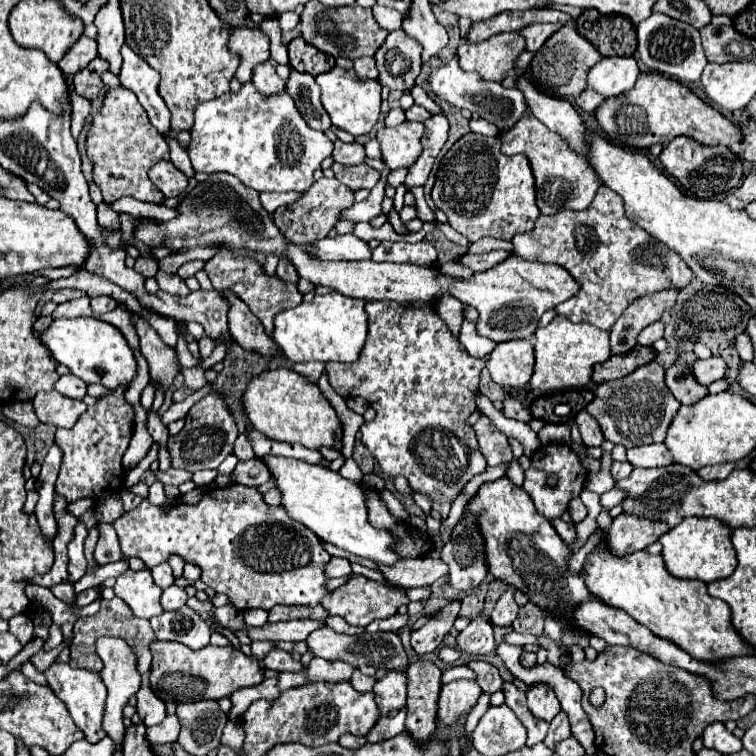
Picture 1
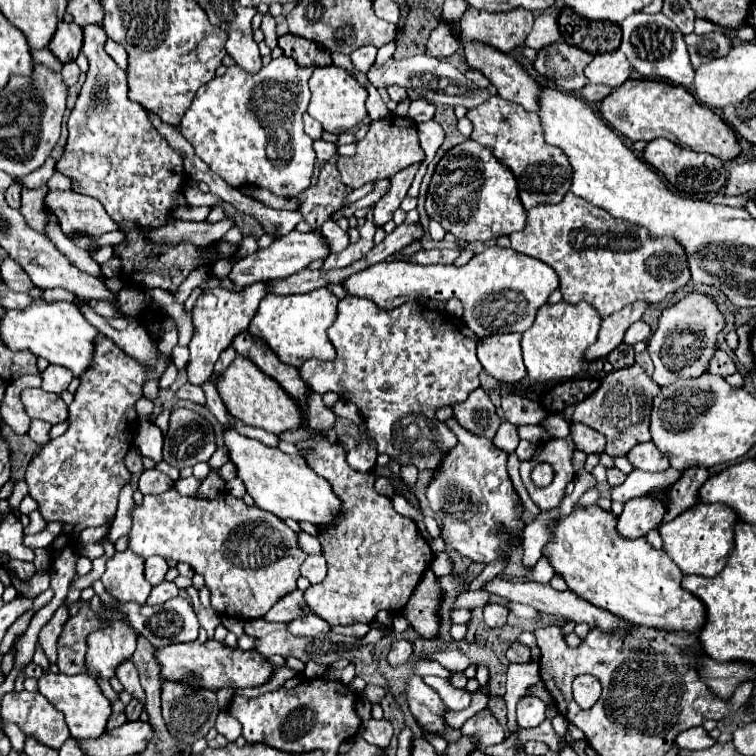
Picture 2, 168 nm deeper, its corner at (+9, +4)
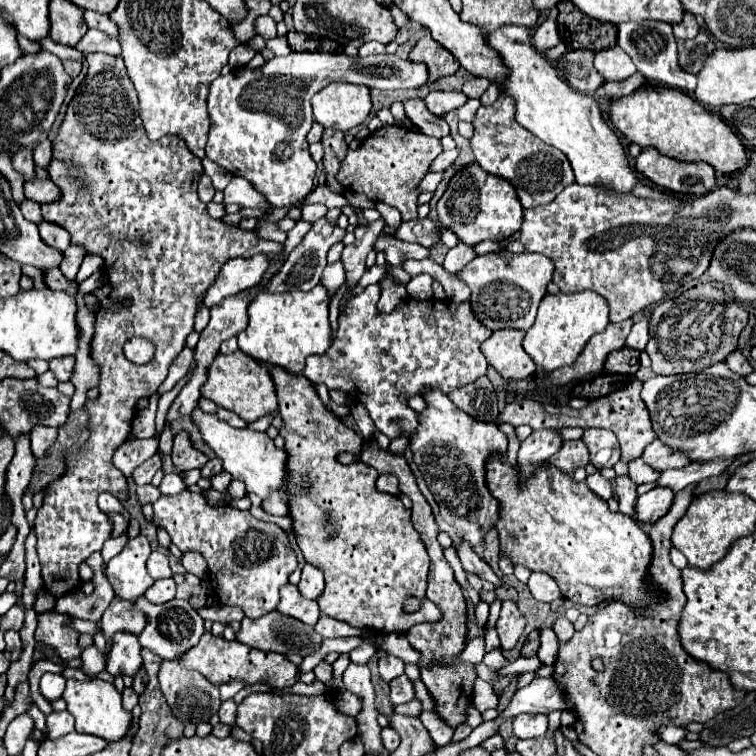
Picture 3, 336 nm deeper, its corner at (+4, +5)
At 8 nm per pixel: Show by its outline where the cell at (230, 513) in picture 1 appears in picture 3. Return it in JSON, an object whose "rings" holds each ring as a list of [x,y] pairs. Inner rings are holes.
{"rings":[[[183,490],[175,496],[161,496],[155,504],[153,522],[169,532],[171,542],[181,550],[197,550],[205,556],[211,574],[211,586],[221,604],[237,606],[245,612],[247,618],[261,618],[273,612],[279,604],[279,588],[287,584],[289,574],[297,568],[297,556],[289,546],[289,536],[277,526],[269,522],[261,522],[249,514],[249,510],[235,510],[231,506],[209,506],[201,494],[193,494]]]}

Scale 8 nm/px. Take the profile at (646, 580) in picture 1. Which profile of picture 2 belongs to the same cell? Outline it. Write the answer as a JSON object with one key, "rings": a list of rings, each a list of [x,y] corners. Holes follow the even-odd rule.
{"rings":[[[598,505],[574,509],[570,517],[562,519],[554,539],[544,547],[544,555],[578,597],[634,625],[686,633],[700,633],[704,627],[706,607],[696,595],[682,589],[684,573],[664,551],[652,549],[644,537],[620,537],[616,517]]]}

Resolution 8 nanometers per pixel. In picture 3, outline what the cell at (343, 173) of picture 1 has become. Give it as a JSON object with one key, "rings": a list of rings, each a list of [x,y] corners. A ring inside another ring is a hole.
{"rings":[[[383,126],[377,132],[369,134],[361,148],[349,150],[341,160],[341,168],[337,172],[337,182],[345,190],[361,192],[369,200],[379,200],[395,206],[401,212],[403,222],[417,218],[417,186],[429,172],[431,162],[443,152],[443,146],[437,138],[425,136],[421,132],[413,132],[399,126]]]}

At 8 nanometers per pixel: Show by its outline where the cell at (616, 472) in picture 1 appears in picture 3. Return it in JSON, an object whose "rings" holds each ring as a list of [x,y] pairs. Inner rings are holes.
{"rings":[[[619,476],[615,480],[615,494],[619,500],[619,512],[637,520],[635,504],[637,504],[637,484],[629,476]]]}

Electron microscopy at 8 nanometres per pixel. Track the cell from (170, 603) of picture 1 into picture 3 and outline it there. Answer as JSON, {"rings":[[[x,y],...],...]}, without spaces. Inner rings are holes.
{"rings":[[[173,578],[167,580],[157,580],[151,588],[145,590],[145,598],[153,604],[165,604],[175,598],[175,582]]]}

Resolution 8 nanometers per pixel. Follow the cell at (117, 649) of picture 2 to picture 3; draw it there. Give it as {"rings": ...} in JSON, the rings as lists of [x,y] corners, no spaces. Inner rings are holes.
{"rings":[[[119,596],[113,598],[113,602],[103,612],[103,618],[101,618],[101,626],[107,640],[111,640],[111,636],[121,630],[139,634],[145,628],[145,616],[141,616],[141,612],[133,608],[133,604],[135,600],[121,600]]]}

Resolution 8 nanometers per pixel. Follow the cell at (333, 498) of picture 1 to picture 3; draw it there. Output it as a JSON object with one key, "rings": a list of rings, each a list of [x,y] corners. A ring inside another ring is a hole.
{"rings":[[[199,404],[191,412],[191,420],[197,426],[203,442],[215,452],[215,456],[221,460],[223,470],[229,472],[233,478],[239,478],[245,482],[247,492],[257,494],[259,498],[265,498],[271,490],[281,492],[281,486],[285,482],[285,464],[287,454],[285,450],[279,450],[273,440],[267,434],[253,432],[253,430],[239,430],[229,426],[225,420],[219,420],[217,414],[203,412]]]}

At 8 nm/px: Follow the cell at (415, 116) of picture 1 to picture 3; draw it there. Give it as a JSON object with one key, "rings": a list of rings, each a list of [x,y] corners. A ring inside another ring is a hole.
{"rings":[[[431,92],[423,100],[435,116],[443,116],[447,112],[461,108],[469,98],[463,92]]]}

